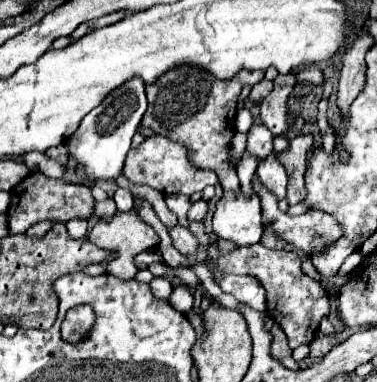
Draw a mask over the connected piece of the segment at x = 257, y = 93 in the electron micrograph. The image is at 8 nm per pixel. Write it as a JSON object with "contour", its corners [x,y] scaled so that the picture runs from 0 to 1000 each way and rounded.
{"contour":[[[700,207],[700,212],[690,212],[684,223],[668,228],[668,238],[663,238],[663,259],[679,264],[679,270],[690,270],[690,264],[716,243],[716,238],[721,238],[721,212]]]}

